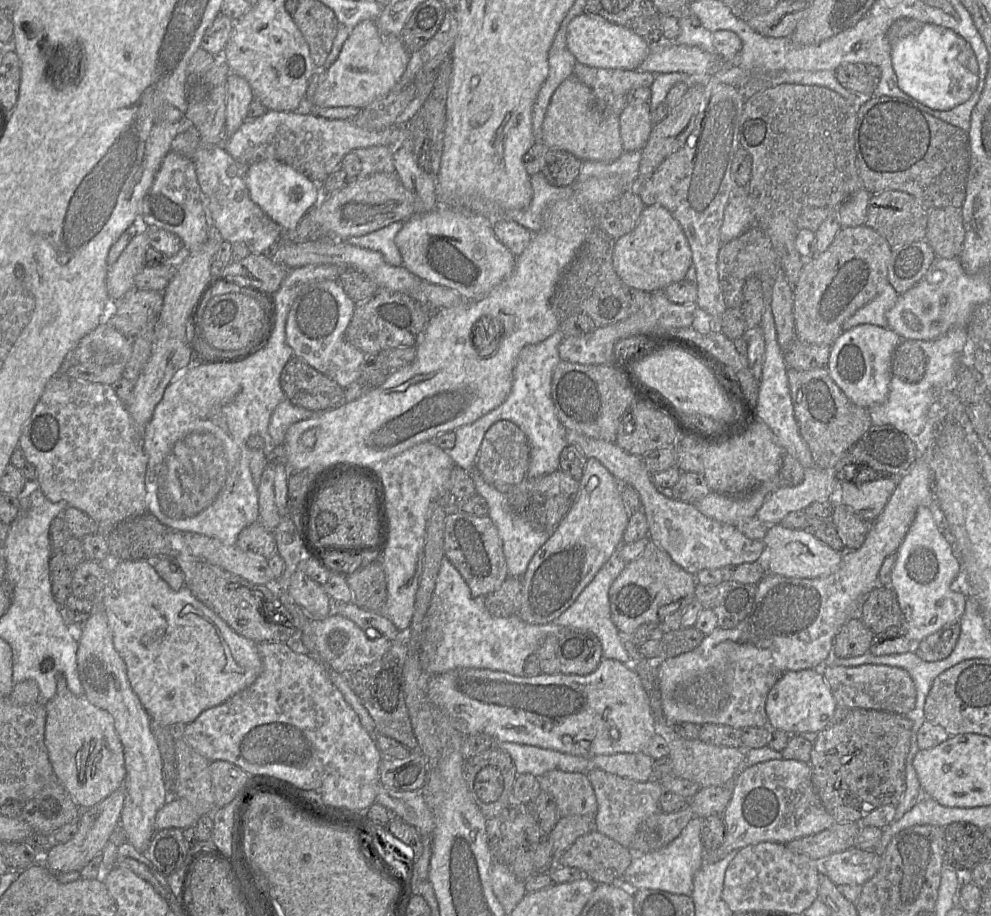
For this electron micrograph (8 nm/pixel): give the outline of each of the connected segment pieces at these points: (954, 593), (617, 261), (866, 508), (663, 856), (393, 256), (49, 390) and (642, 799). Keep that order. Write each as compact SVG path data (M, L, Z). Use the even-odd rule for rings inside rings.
M920 506L917 509L915 518L895 555L890 587L896 592L903 613L903 629L909 640L916 644L946 626L959 623L965 611L967 597L957 591L957 587L952 589L952 584L962 572L961 564L953 541L939 529L927 506Z
M646 206L639 222L629 233L616 239L613 267L622 281L648 293L663 290L685 278L692 266L692 252L680 223L663 206Z
M880 476L879 478L866 481L861 484L853 482L841 482L835 477L835 490L830 496L833 505L844 504L866 522L874 521L886 506L890 496L897 485L897 478Z
M694 816L681 833L664 848L645 854L633 854L621 884L631 890L657 889L691 896L694 874L701 868L706 853L700 837L701 822L702 818Z
M404 221L393 222L371 233L346 239L350 244L380 252L385 261L393 266L403 265L401 253L395 244L395 237Z
M55 375L47 383L40 400L36 404L31 416L22 429L19 448L23 451L27 460L35 466L37 471L36 485L45 497L53 503L64 501L68 506L77 508L86 513L97 523L100 534L106 536L106 534L108 534L119 523L147 513L145 489L147 455L143 447L143 436L138 433L126 406L119 400L112 385L72 379L67 375Z
M599 768L587 773L597 801L594 829L628 848L641 824L650 816L660 812L659 799L664 789L659 780L637 782L608 773Z

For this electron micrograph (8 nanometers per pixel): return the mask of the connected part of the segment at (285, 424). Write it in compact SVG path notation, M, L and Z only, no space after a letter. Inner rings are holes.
M285 398L277 405L270 418L267 432L270 445L282 445L286 431L292 424L309 419L315 414L315 411L296 406Z

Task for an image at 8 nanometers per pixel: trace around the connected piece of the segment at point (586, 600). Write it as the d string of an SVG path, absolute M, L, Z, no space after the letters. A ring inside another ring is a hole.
M618 547L610 559L601 567L595 578L580 593L575 602L553 622L556 622L559 626L576 627L591 631L602 643L604 659L615 659L631 666L631 658L622 643L621 632L611 619L609 602L609 589L626 564L620 556L620 547Z

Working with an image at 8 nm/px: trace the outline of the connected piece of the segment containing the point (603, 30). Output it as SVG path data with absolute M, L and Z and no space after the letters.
M579 15L569 24L566 44L578 63L594 68L638 70L651 46L632 30L612 24L602 17Z

